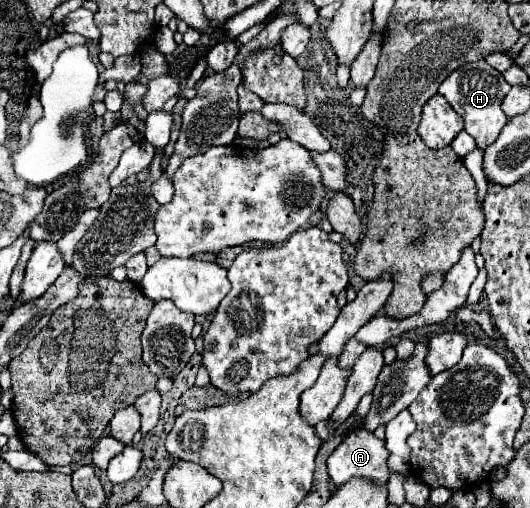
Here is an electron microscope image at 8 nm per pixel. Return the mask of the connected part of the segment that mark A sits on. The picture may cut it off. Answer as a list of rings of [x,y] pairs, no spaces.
[[[354,428],[328,458],[328,474],[338,488],[350,478],[366,478],[384,486],[390,478],[386,460],[384,440],[378,440],[364,428]]]

